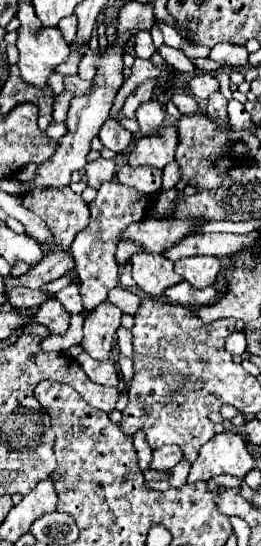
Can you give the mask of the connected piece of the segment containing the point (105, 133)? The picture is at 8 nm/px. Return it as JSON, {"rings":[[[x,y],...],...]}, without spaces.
{"rings":[[[107,119],[99,131],[99,139],[107,149],[113,149],[115,153],[123,153],[129,147],[133,135],[127,129],[123,129],[115,119]]]}

